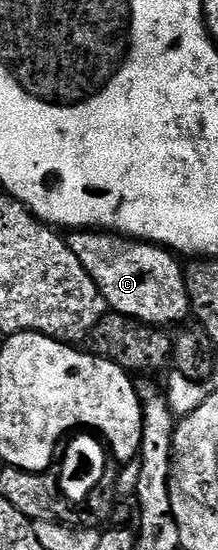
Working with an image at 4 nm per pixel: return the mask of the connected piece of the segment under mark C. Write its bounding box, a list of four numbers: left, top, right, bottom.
[69,229,191,329]

